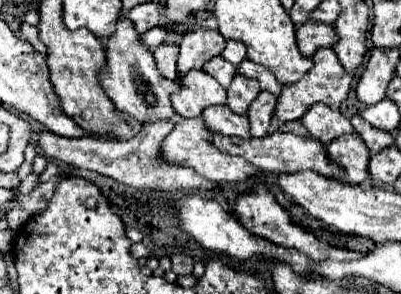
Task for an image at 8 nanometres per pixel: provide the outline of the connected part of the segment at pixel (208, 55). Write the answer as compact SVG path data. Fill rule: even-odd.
M190 31L182 37L180 53L178 53L178 79L186 75L186 71L202 69L206 61L220 55L226 45L226 39L216 31Z

